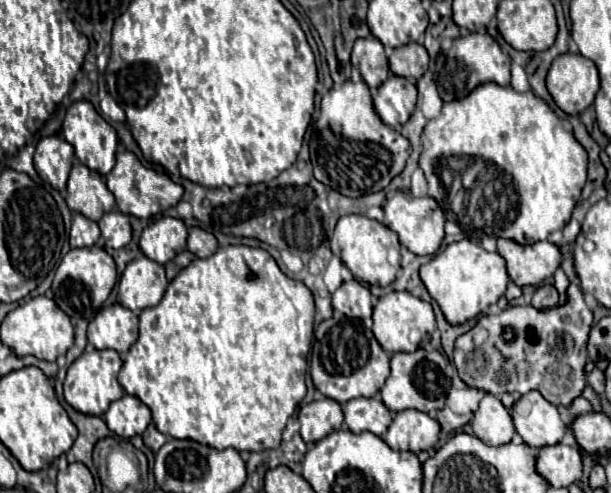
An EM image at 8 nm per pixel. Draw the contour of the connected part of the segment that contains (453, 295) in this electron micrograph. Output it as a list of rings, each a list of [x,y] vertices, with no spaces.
[[[470,240],[448,244],[430,262],[420,266],[420,278],[428,294],[438,302],[444,318],[452,326],[464,324],[476,318],[488,306],[496,304],[498,298],[506,292],[506,286],[510,280],[506,274],[506,262],[502,260],[502,256],[498,256],[498,252],[486,252],[482,246]]]

